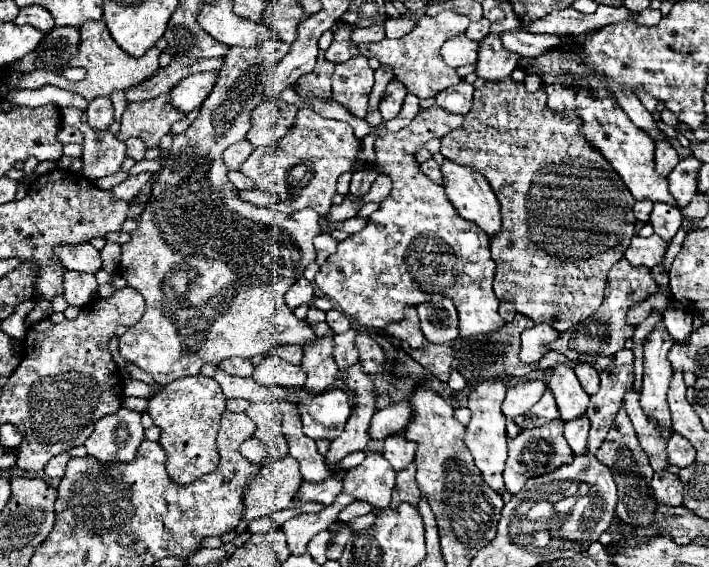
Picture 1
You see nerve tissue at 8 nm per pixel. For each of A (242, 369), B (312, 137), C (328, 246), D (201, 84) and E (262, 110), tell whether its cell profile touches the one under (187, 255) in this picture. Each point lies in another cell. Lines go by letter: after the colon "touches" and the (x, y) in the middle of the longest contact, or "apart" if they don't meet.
A: touches (234, 356)
B: touches (309, 208)
C: touches (314, 247)
D: touches (210, 90)
E: touches (250, 118)

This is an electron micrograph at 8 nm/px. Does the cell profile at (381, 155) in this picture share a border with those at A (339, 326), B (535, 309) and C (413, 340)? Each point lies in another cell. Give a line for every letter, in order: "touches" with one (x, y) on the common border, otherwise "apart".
A: touches (343, 312)
B: touches (494, 270)
C: touches (401, 319)

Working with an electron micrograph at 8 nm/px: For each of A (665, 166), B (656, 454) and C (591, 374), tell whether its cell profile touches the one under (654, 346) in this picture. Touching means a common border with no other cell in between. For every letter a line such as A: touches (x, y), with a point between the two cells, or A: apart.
A: apart
B: touches (650, 418)
C: apart

